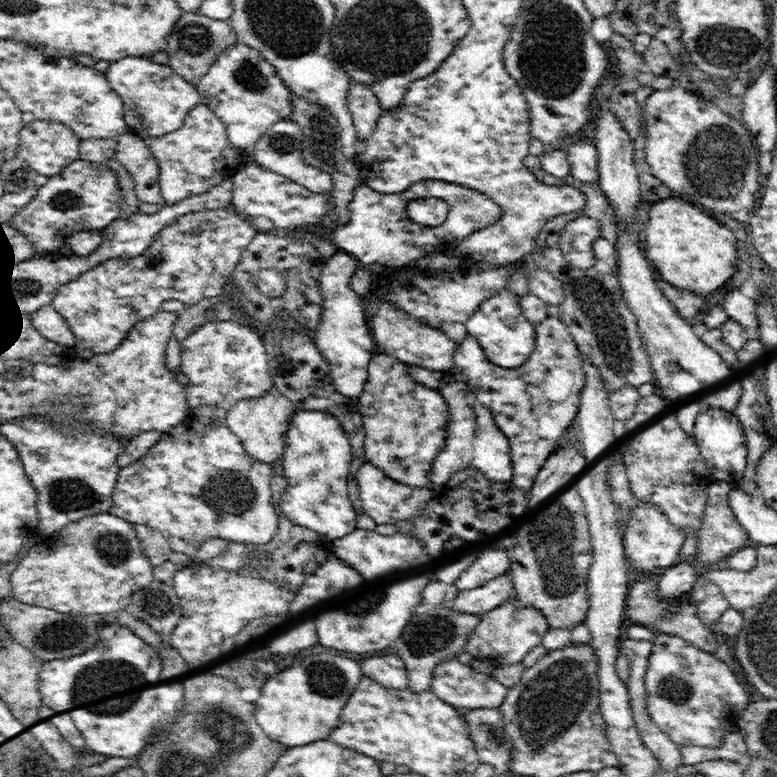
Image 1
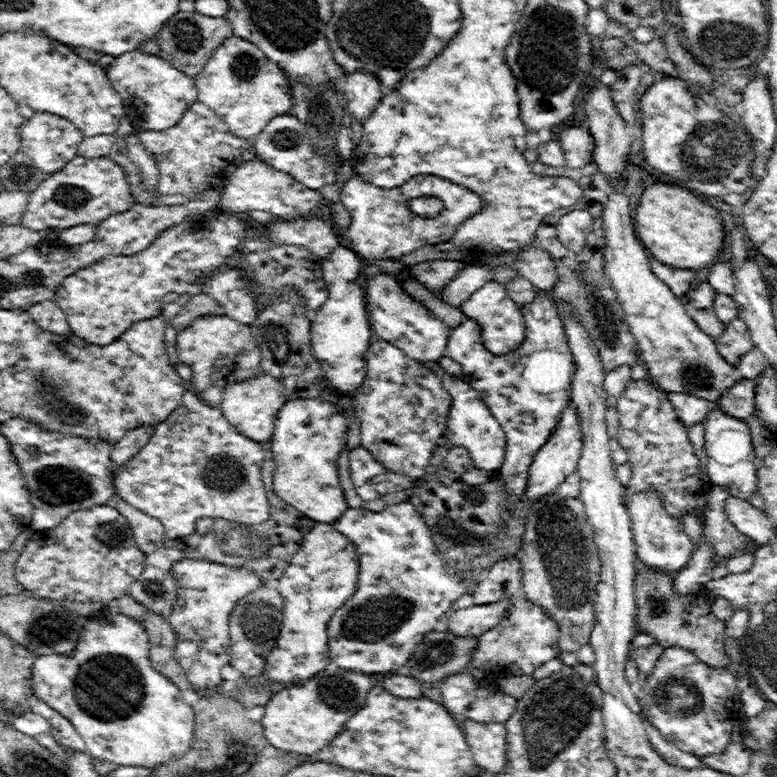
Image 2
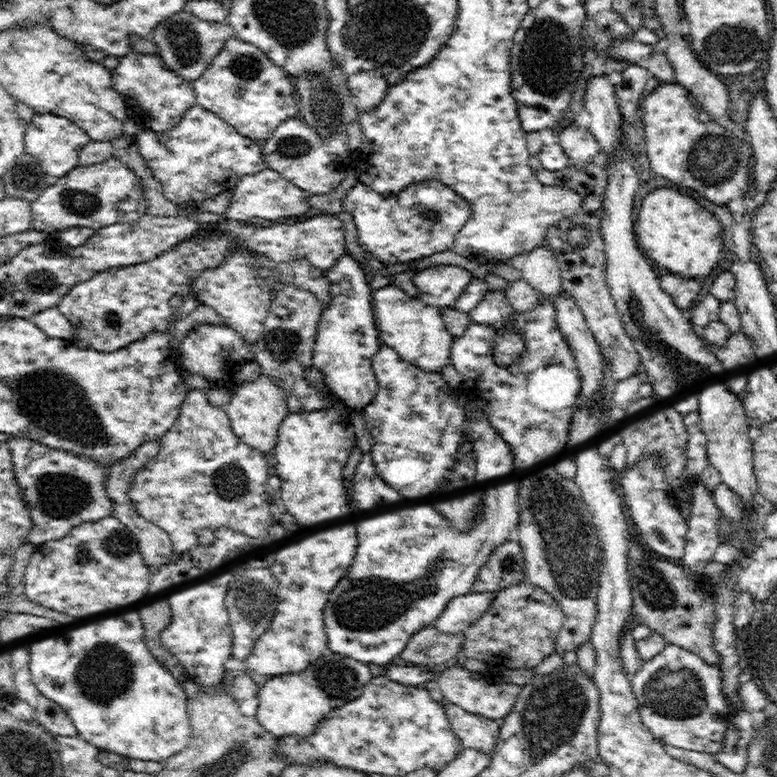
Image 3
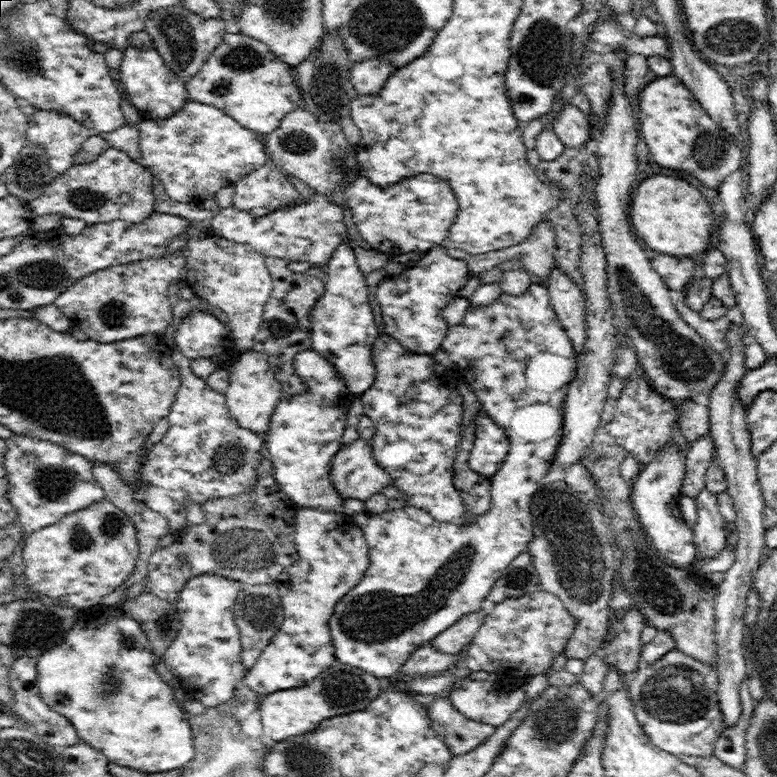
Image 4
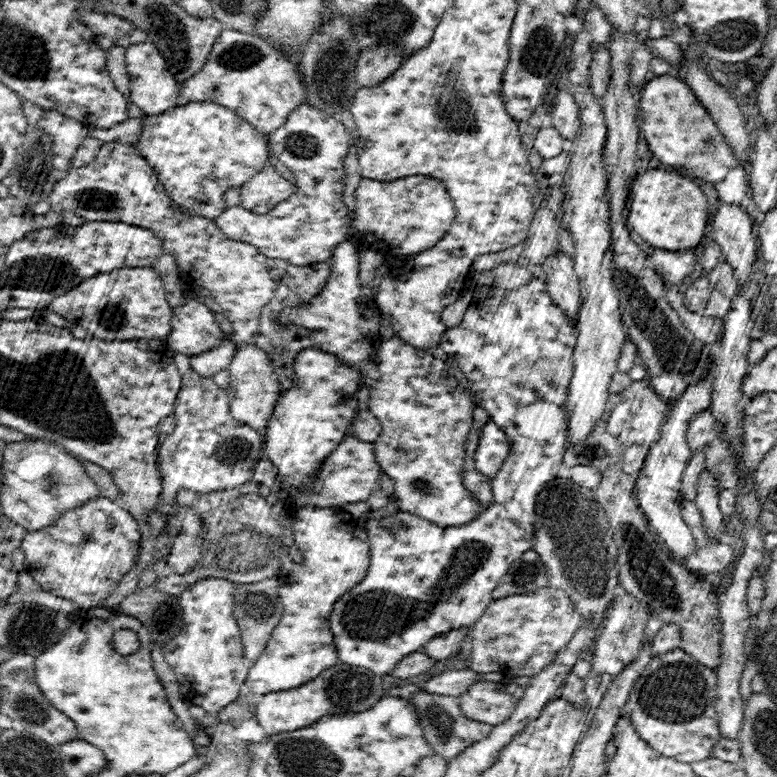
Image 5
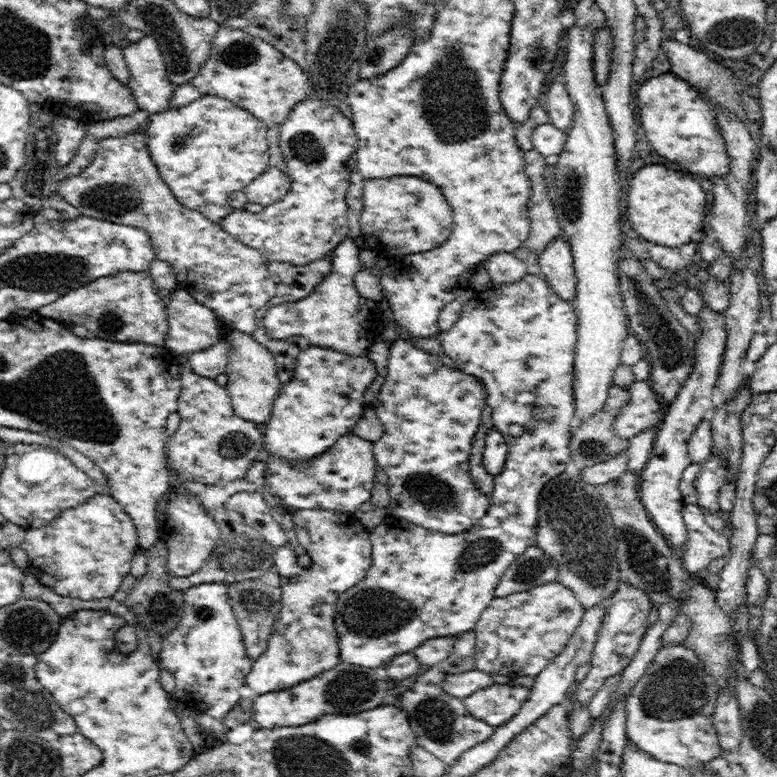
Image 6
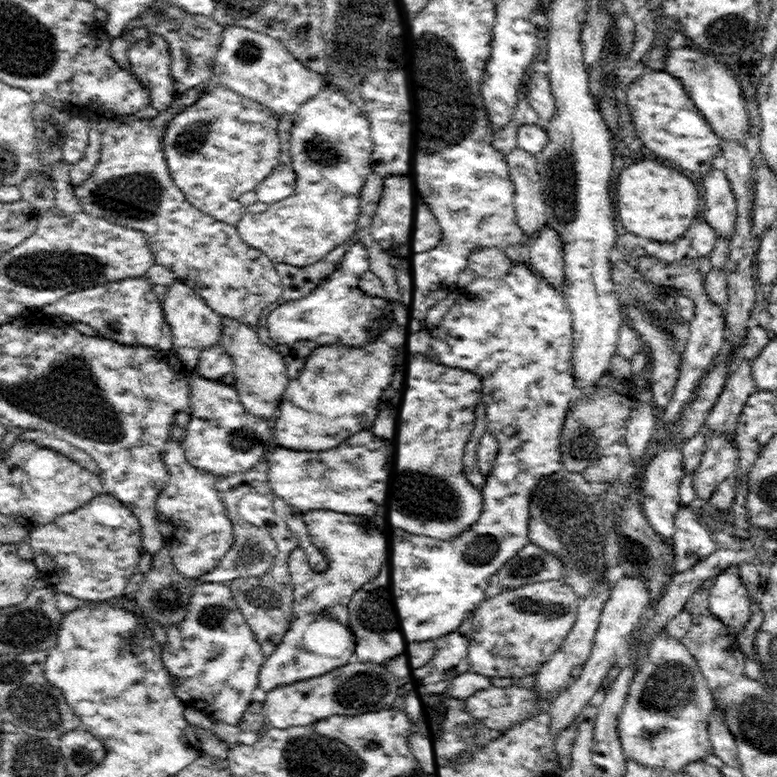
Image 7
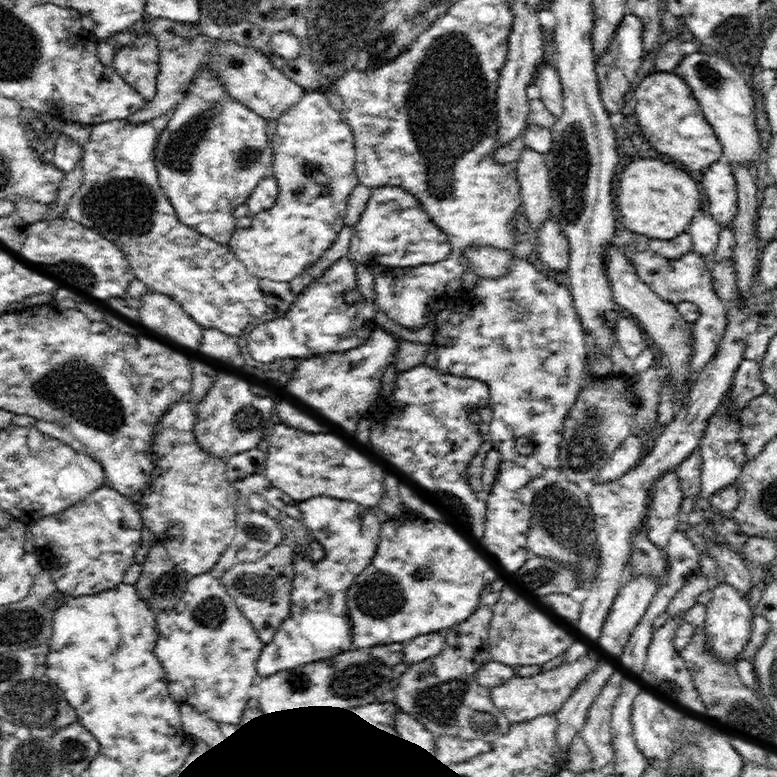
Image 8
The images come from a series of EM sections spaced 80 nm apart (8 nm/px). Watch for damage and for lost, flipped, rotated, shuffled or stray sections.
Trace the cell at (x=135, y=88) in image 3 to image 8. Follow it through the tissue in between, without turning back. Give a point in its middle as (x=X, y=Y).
(x=137, y=64)

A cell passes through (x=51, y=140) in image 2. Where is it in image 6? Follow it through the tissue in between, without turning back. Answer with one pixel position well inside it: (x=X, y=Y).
(x=70, y=133)

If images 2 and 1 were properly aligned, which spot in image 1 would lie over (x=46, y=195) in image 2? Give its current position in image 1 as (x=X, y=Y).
(x=48, y=199)

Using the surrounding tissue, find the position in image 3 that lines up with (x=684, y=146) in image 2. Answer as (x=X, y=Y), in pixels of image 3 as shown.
(x=687, y=155)

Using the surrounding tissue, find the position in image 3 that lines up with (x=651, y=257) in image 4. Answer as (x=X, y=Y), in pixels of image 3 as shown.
(x=656, y=270)

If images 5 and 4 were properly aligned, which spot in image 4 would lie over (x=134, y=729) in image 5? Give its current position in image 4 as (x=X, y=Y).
(x=134, y=729)

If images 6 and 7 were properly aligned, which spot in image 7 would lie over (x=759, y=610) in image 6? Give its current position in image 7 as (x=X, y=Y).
(x=754, y=610)

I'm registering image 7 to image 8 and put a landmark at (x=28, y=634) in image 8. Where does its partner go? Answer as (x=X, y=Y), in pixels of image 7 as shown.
(x=31, y=637)

